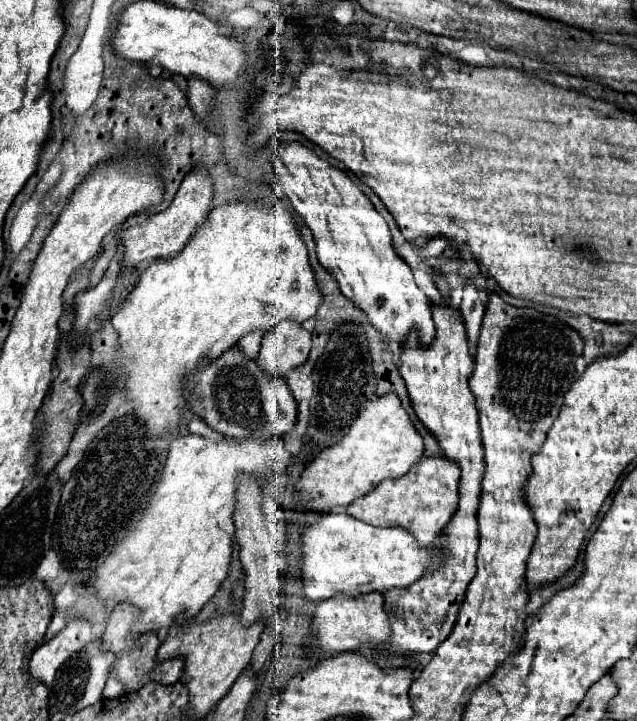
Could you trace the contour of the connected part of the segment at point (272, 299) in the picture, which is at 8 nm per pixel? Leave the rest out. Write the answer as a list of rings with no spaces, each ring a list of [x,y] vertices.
[[[237,199],[237,201],[231,201],[227,205],[221,205],[221,207],[215,207],[211,213],[209,213],[209,219],[207,223],[195,233],[195,237],[189,241],[189,245],[173,259],[155,259],[141,275],[139,283],[135,285],[135,289],[129,293],[127,301],[123,303],[123,307],[113,315],[111,323],[115,327],[115,331],[119,333],[119,345],[121,345],[121,365],[125,365],[127,369],[127,377],[125,377],[125,395],[135,399],[135,407],[133,407],[133,413],[137,413],[141,417],[141,423],[145,425],[147,433],[153,435],[153,437],[159,437],[159,435],[165,435],[169,433],[171,429],[177,429],[179,423],[183,421],[183,409],[187,407],[185,403],[185,389],[183,389],[183,377],[185,377],[185,371],[193,371],[197,369],[199,365],[205,365],[209,363],[211,359],[219,357],[221,351],[233,347],[245,333],[249,331],[269,331],[273,329],[273,325],[277,325],[279,321],[283,319],[297,319],[299,323],[303,323],[305,319],[313,317],[317,313],[321,305],[321,287],[319,283],[315,281],[315,273],[311,269],[311,263],[309,263],[309,255],[307,255],[307,247],[303,243],[303,237],[301,237],[301,231],[297,227],[297,219],[295,215],[285,209],[285,207],[275,207],[275,205],[267,205],[267,203],[259,203],[259,201],[249,201],[249,199]]]

